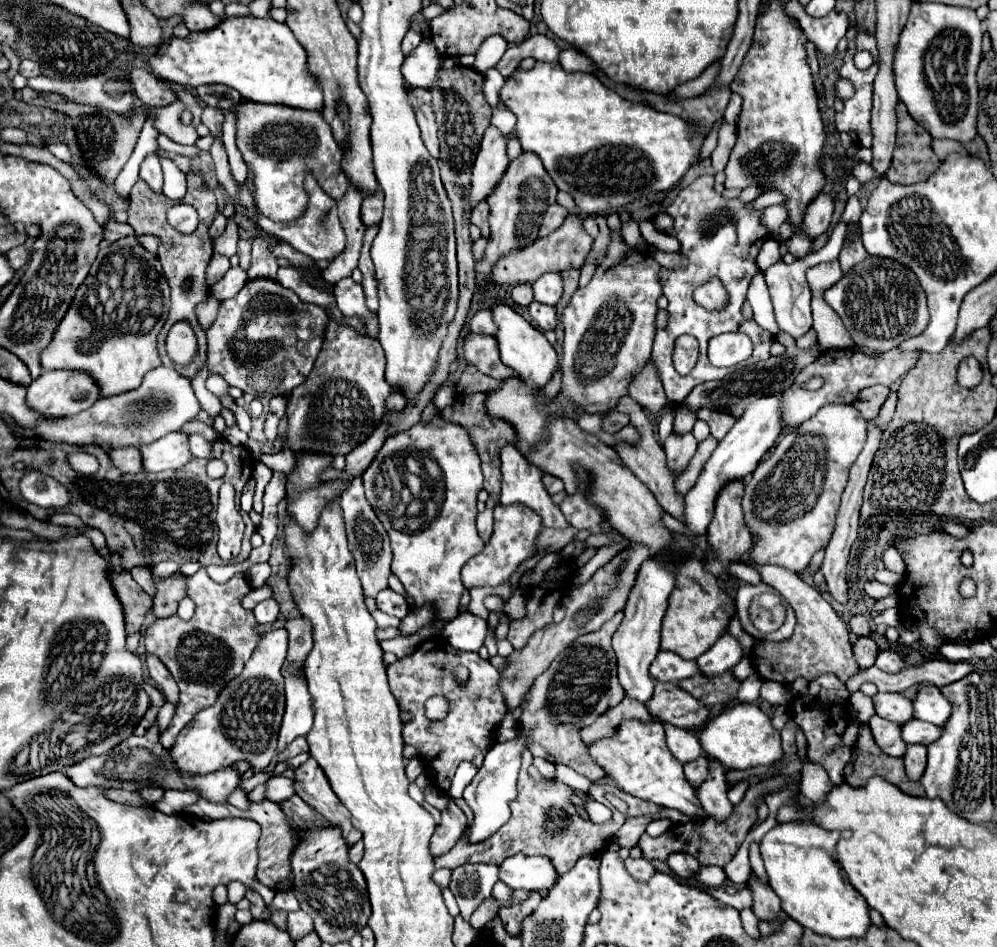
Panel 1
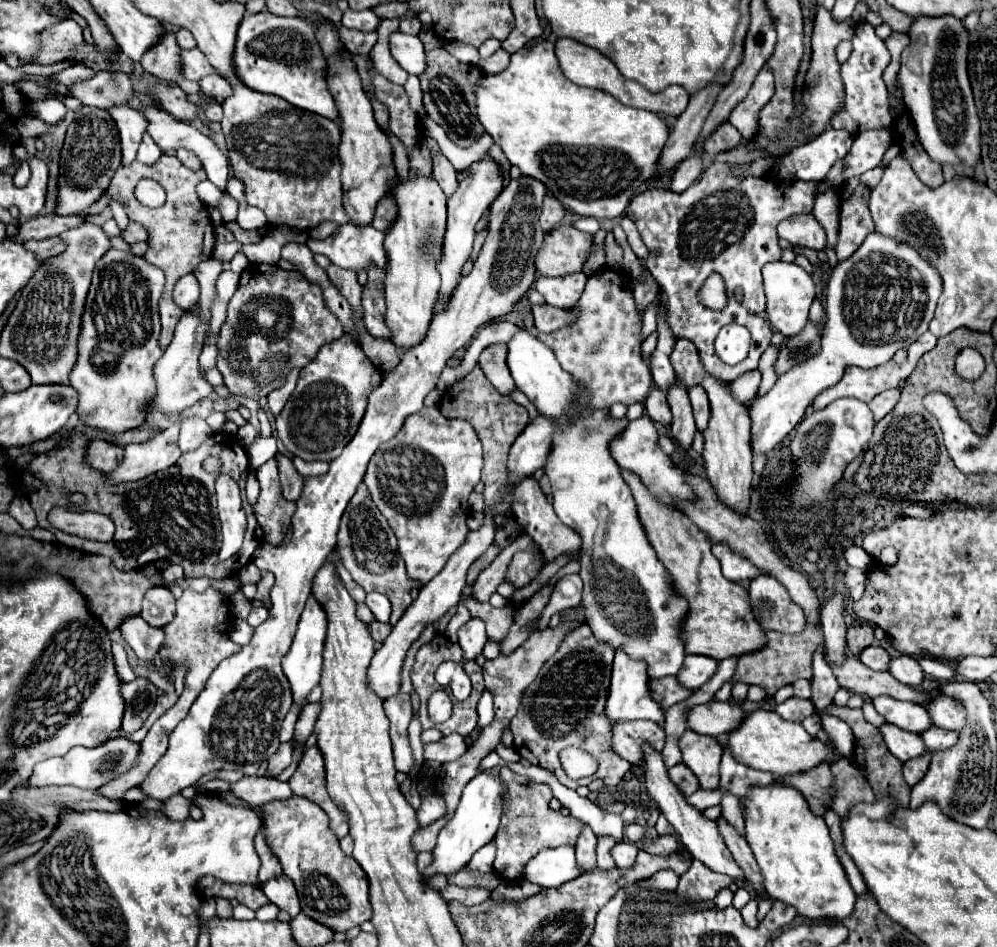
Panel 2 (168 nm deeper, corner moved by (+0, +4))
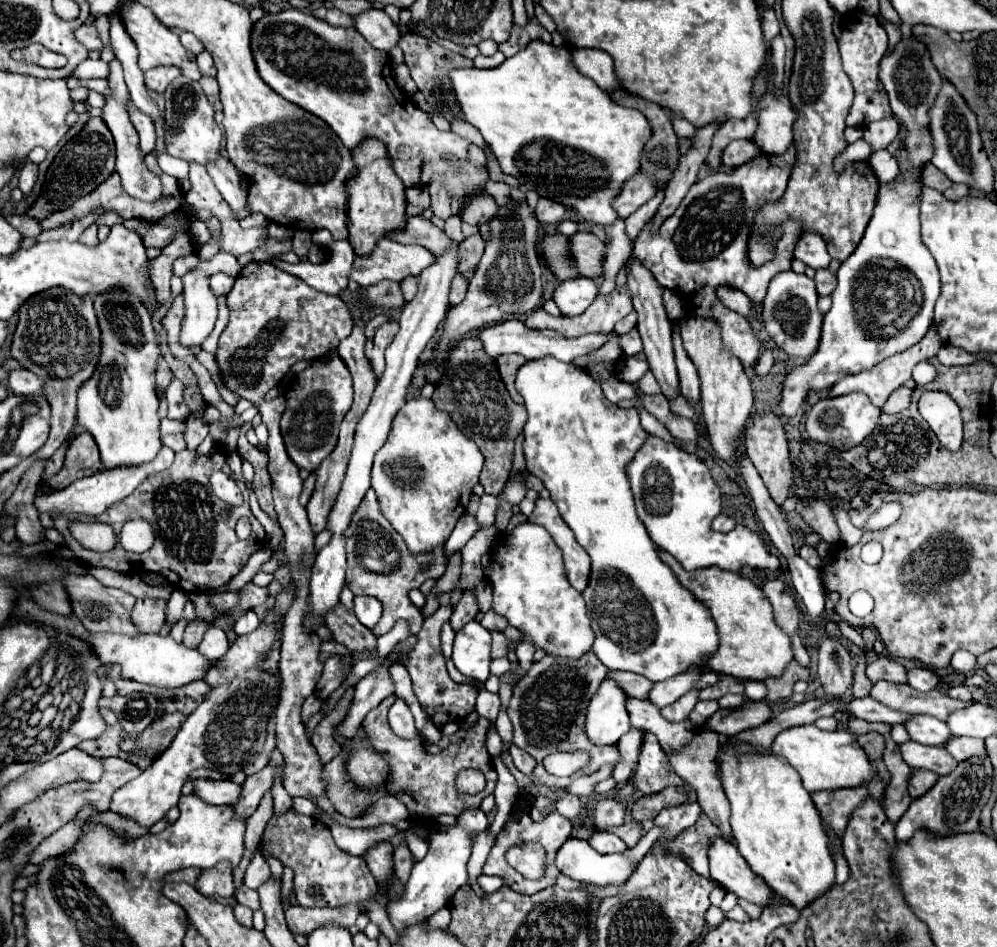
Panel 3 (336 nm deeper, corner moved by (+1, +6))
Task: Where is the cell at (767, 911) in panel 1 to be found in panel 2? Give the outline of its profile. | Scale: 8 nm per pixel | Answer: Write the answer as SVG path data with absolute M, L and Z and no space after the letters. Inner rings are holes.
M723 816L717 818L717 828L719 828L721 838L723 838L723 842L727 844L729 852L733 854L735 862L745 870L749 884L753 884L753 888L755 888L759 894L763 894L763 892L765 892L765 890L763 890L763 878L761 878L759 868L757 868L757 862L753 860L753 852L751 852L747 840L745 840Z

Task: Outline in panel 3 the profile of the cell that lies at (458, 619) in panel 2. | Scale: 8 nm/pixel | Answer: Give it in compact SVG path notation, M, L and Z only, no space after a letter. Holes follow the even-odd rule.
M450 658L447 662L446 662L446 667L448 670L448 673L450 675L450 677L458 683L467 683L467 684L474 684L474 683L479 683L481 684L479 681L474 680L472 678L467 678L466 676L462 675L454 666L454 663L452 661L452 659Z

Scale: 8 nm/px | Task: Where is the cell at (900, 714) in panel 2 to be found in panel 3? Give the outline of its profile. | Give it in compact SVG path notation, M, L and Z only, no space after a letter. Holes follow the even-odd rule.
M914 714L908 722L904 722L912 740L926 746L942 746L952 736L946 722L936 720L928 714Z

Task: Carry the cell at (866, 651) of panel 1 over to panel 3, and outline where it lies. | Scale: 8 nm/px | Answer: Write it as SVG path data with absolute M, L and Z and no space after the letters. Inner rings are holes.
M878 656L874 662L866 666L866 676L872 682L888 680L888 682L906 682L906 668L902 662L890 656Z

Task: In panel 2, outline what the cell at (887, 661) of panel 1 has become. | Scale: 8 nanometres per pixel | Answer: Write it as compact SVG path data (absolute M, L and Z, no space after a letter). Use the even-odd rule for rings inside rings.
M899 656L899 658L893 658L891 664L889 664L889 672L903 684L911 686L911 688L917 688L923 680L925 680L925 672L921 670L919 662L911 656Z

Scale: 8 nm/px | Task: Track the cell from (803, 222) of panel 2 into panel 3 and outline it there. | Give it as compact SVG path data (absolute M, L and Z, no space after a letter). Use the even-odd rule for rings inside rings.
M804 232L796 244L794 250L794 258L802 260L806 266L818 270L818 268L828 268L830 264L830 254L826 250L826 242L820 234L812 234L812 232Z

